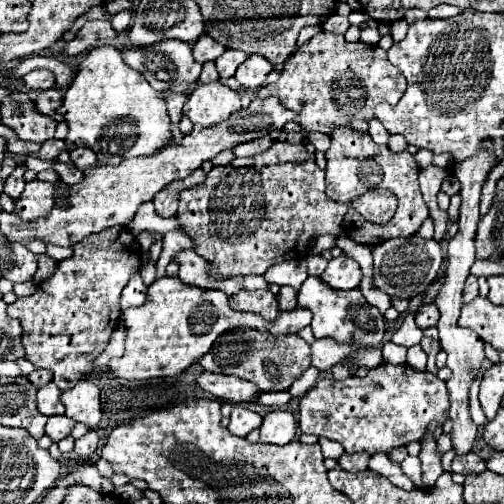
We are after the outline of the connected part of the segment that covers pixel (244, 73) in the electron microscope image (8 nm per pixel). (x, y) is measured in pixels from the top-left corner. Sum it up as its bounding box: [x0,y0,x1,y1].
[236,55,274,89]

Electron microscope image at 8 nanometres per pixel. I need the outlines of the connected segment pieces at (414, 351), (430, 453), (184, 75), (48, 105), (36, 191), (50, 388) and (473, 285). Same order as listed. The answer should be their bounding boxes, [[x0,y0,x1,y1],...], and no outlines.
[[406,344,428,371],[420,433,442,489],[122,39,202,91],[36,89,64,122],[14,179,54,221],[38,383,62,417],[462,275,478,303]]

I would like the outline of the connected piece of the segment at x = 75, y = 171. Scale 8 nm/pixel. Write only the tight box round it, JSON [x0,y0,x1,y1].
[52,161,84,185]

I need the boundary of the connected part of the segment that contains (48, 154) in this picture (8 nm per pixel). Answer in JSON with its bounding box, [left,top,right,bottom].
[37,139,75,161]

